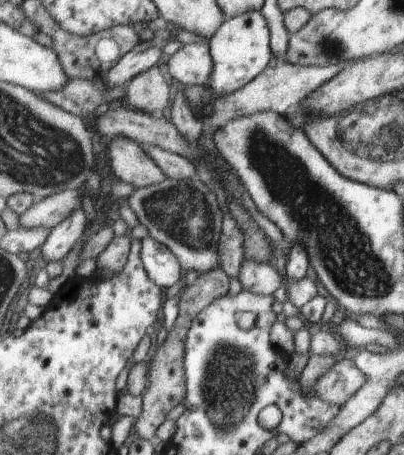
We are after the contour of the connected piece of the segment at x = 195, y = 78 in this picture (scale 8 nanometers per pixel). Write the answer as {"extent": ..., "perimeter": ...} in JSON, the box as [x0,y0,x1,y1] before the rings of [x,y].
{"extent":[166,44,214,86],"perimeter":[[[185,44],[169,57],[166,74],[170,80],[181,86],[195,84],[209,86],[214,70],[214,59],[210,44]]]}

